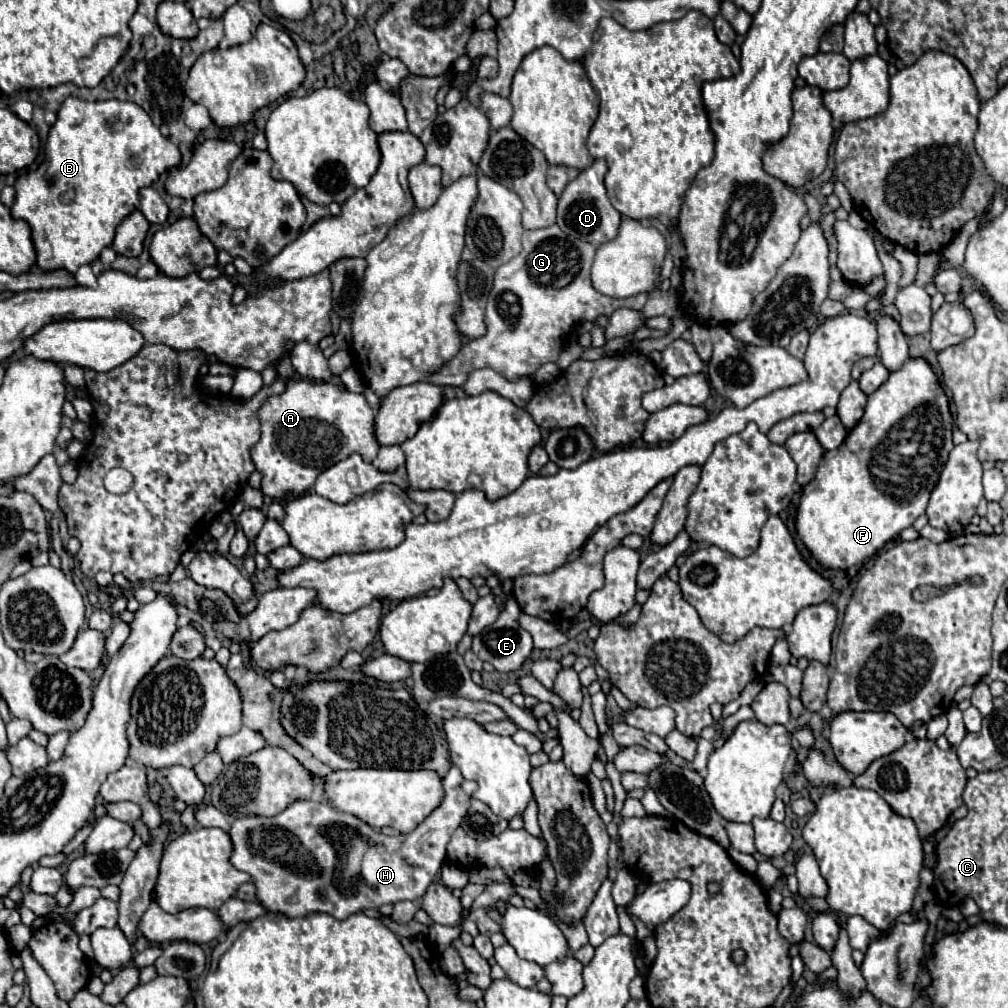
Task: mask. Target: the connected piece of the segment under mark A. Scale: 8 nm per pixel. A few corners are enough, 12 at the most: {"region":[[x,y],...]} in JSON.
{"region":[[289,379],[257,411],[251,461],[271,499],[379,451],[343,385]]}

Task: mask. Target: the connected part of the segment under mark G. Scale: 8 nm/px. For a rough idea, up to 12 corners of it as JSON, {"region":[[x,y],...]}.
{"region":[[557,225],[525,231],[495,271],[485,335],[425,381],[461,387],[483,367],[509,381],[557,361],[613,299],[589,275],[595,245]]}

